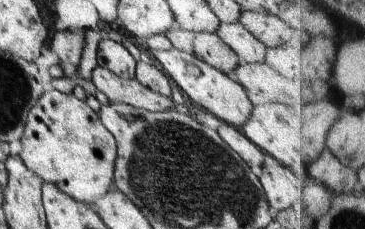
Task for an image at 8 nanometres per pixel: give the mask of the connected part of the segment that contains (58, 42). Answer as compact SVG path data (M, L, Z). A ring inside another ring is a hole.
M59 30L54 34L50 48L60 60L59 66L62 68L63 76L78 77L78 64L80 64L80 56L84 46L84 33Z

